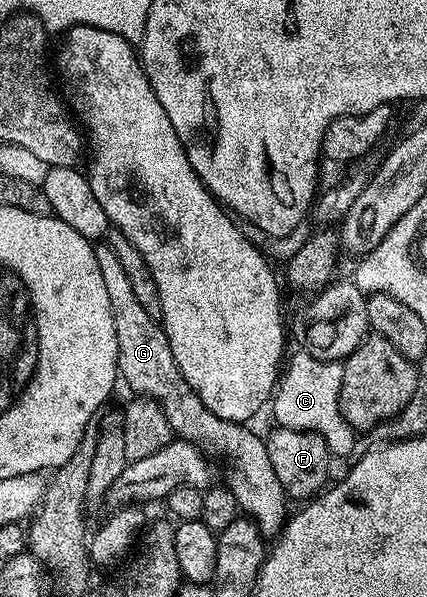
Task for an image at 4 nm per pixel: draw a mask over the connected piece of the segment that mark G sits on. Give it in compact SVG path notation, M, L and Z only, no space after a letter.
M101 241L94 246L93 252L95 261L99 261L107 297L111 300L111 313L115 317L117 369L123 383L138 396L155 400L159 409L163 409L167 425L171 425L176 438L196 443L210 456L222 455L229 462L227 486L235 497L240 514L248 517L262 536L280 535L287 518L287 496L283 485L279 485L279 477L275 477L275 469L271 469L271 457L267 457L264 438L260 434L257 436L249 425L215 417L215 413L205 408L195 389L191 389L183 373L179 373L179 365L175 365L167 333L158 316L147 313L131 290L127 273L123 273L123 265L119 265L119 257L115 257L115 249L111 249L108 242Z

